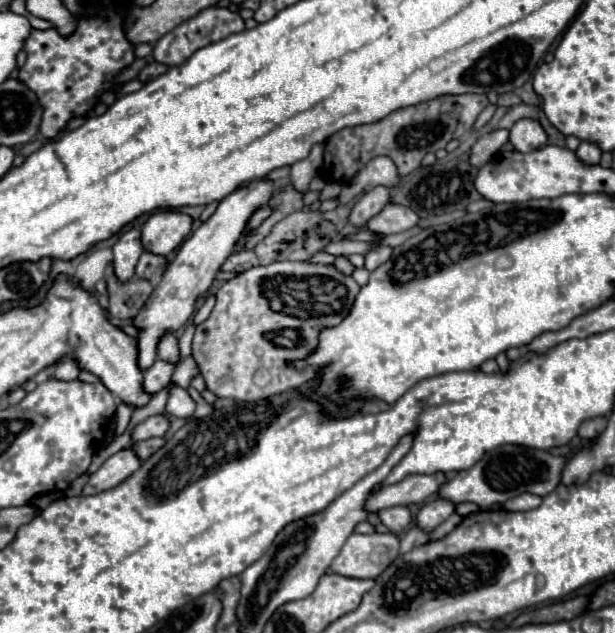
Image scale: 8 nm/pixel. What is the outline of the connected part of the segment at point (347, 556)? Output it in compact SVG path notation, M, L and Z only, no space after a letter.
M355 534L331 564L335 574L347 578L377 578L399 556L399 538L391 534Z

